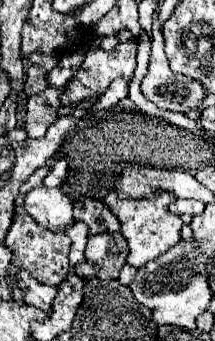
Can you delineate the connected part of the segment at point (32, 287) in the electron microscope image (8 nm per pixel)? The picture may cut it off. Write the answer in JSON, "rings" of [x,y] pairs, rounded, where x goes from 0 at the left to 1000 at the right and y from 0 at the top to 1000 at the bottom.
{"rings":[[[88,792],[79,798],[79,821],[88,821],[88,845],[126,845],[116,850],[116,886],[144,897],[172,897],[200,915],[237,915],[237,891],[265,868],[265,839],[219,839],[172,827],[126,792]]]}

